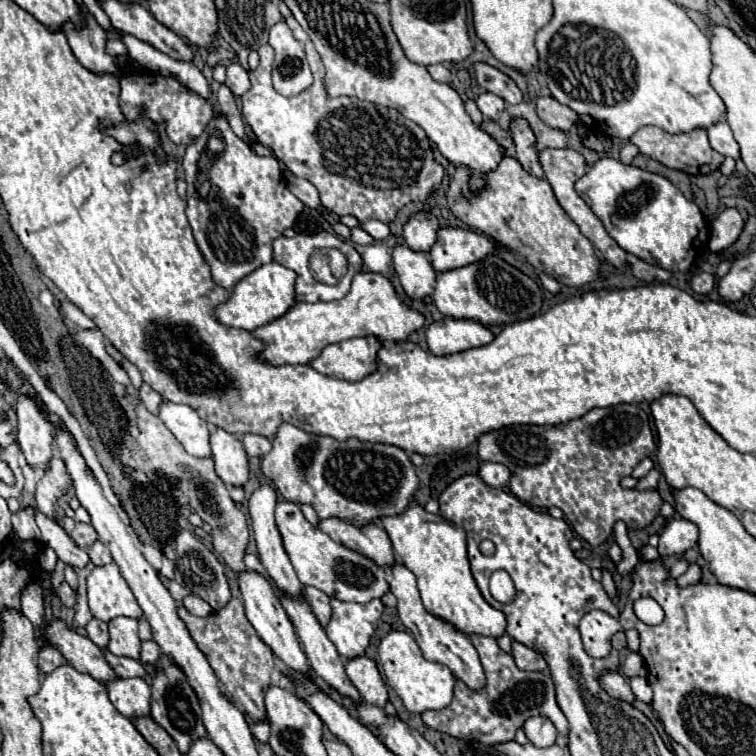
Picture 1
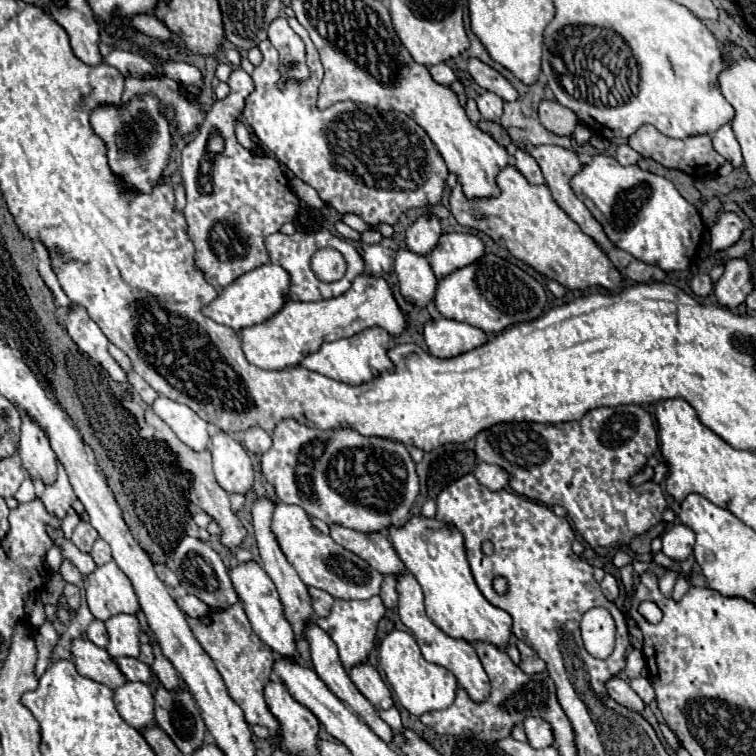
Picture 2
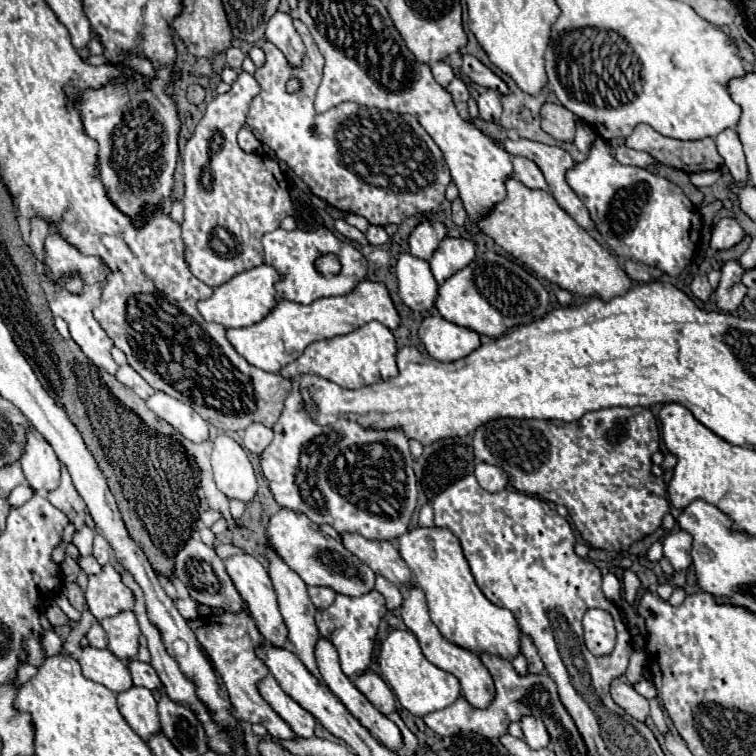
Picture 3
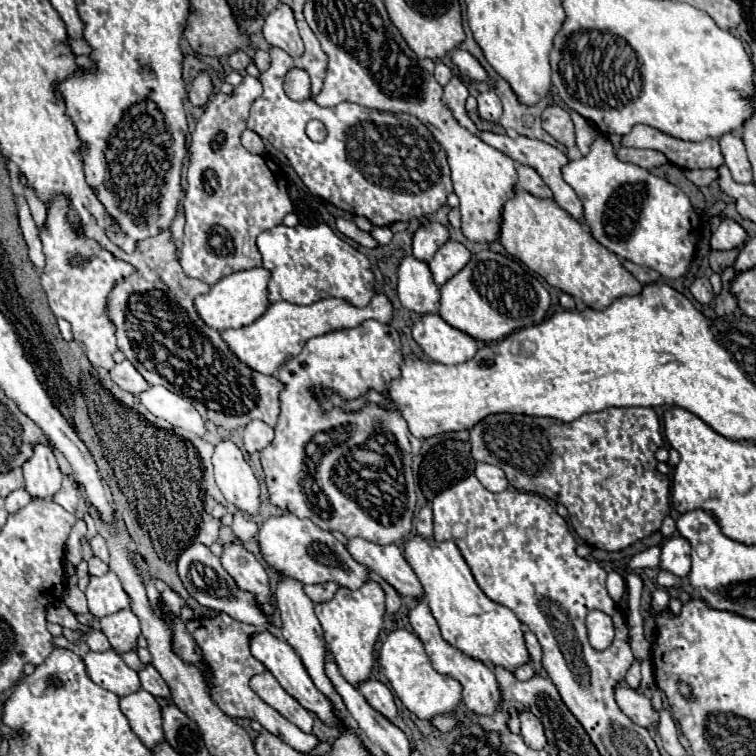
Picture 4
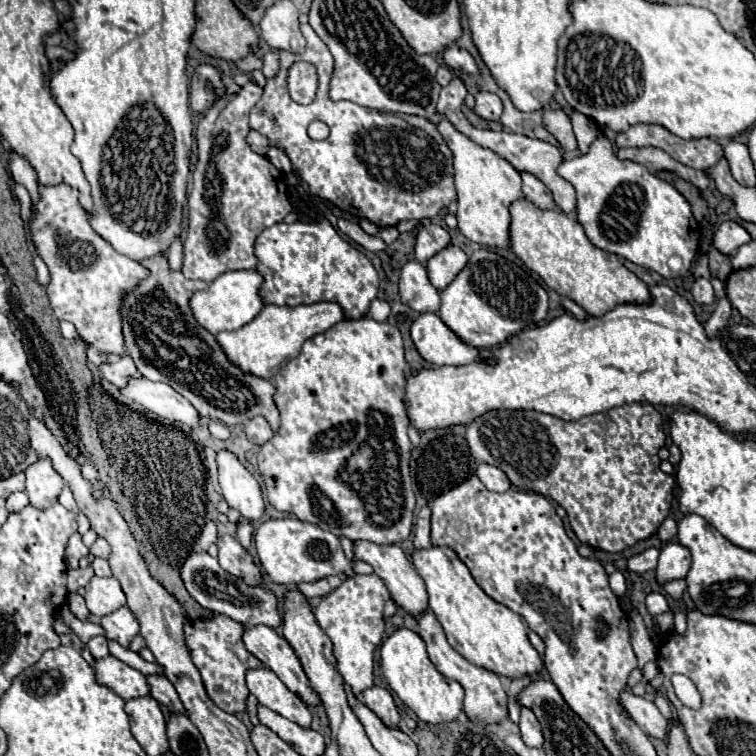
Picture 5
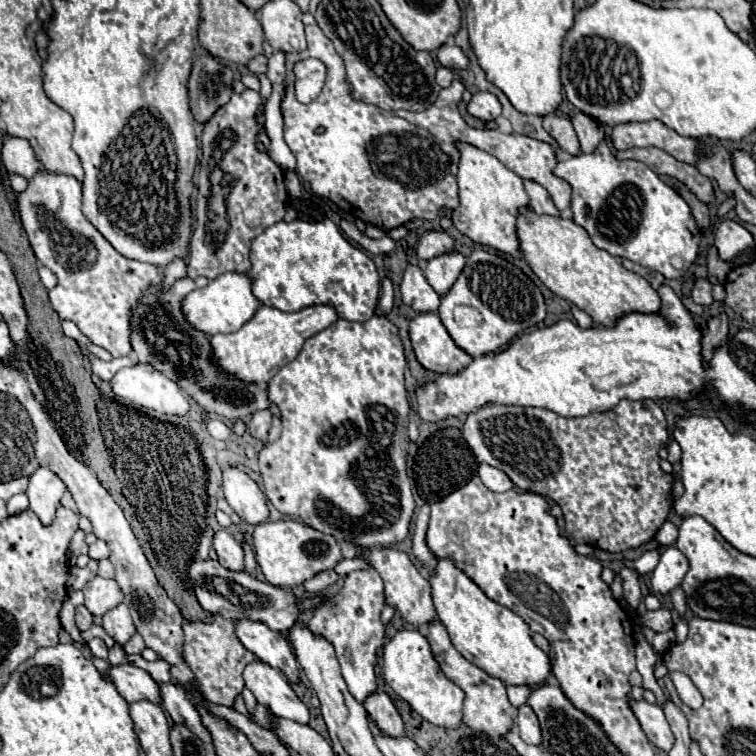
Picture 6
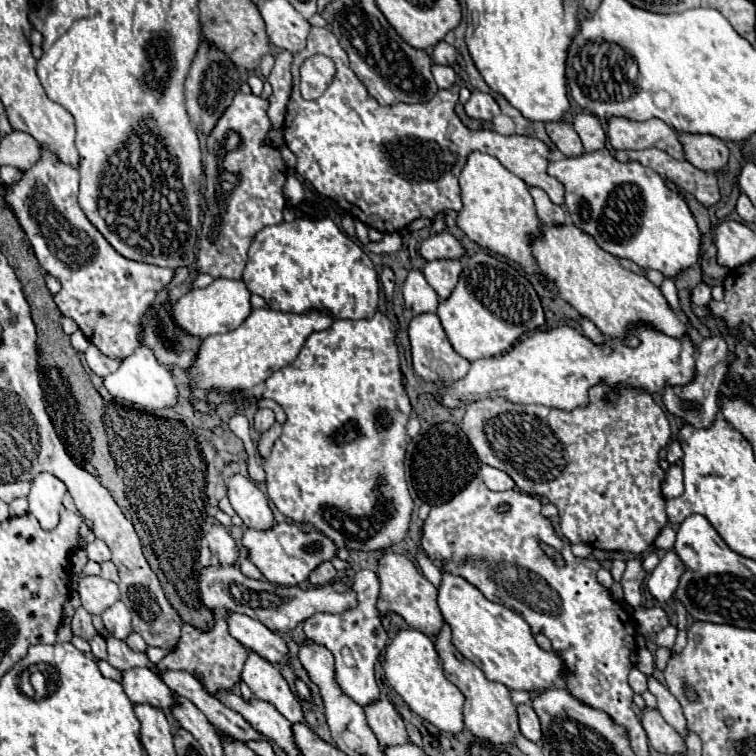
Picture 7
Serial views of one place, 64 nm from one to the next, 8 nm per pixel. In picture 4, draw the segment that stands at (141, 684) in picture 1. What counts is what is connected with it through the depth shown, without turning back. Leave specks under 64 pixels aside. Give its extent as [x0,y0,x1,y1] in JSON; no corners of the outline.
[120,692,164,750]

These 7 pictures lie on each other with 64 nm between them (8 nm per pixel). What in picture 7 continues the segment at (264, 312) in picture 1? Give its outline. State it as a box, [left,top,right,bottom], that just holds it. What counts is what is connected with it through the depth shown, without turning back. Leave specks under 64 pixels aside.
[172,278,252,340]

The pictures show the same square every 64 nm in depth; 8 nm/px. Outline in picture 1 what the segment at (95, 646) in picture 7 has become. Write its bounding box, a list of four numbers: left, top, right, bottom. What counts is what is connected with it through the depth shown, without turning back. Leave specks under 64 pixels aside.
[86,618,108,648]

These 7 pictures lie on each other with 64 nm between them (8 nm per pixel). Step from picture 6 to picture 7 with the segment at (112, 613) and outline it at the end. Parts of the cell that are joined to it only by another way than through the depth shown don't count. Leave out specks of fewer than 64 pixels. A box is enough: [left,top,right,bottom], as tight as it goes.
[102,600,132,640]

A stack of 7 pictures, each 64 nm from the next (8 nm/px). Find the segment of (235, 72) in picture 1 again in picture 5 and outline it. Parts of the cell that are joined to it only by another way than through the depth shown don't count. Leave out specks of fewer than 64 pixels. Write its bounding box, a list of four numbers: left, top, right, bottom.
[182,84,292,282]

